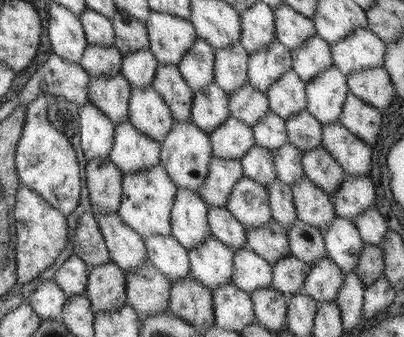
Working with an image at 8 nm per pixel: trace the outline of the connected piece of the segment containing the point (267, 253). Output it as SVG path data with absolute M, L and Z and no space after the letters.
M274 219L262 227L247 229L247 232L247 247L266 259L270 266L278 262L280 257L292 254L287 230Z

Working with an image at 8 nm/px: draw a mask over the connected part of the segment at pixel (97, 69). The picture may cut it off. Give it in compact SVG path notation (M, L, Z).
M88 43L80 63L90 76L114 76L122 72L122 53L114 45L94 45Z

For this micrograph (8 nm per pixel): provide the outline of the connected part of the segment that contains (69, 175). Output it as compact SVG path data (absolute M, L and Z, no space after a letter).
M40 94L26 108L26 122L18 142L15 165L22 185L44 197L54 208L64 213L64 216L68 216L76 210L80 200L80 162L70 139L54 128L48 119L49 95Z

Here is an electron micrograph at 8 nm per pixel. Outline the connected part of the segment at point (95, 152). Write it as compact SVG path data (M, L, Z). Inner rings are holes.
M86 101L80 112L81 147L87 161L108 159L115 139L115 124L92 101Z

